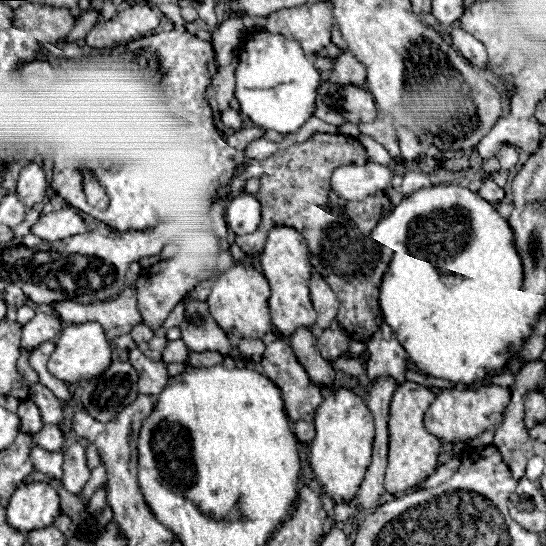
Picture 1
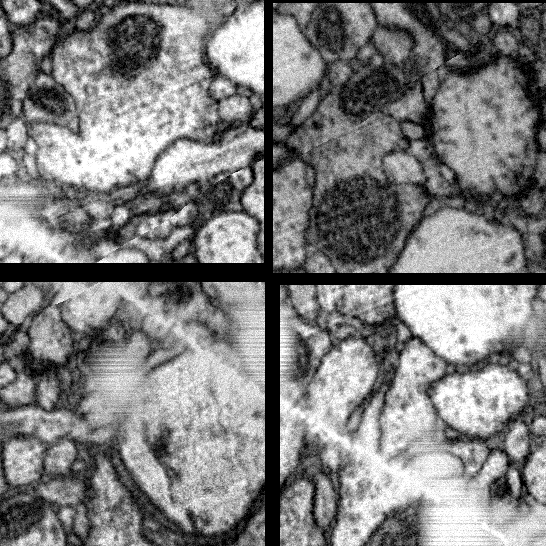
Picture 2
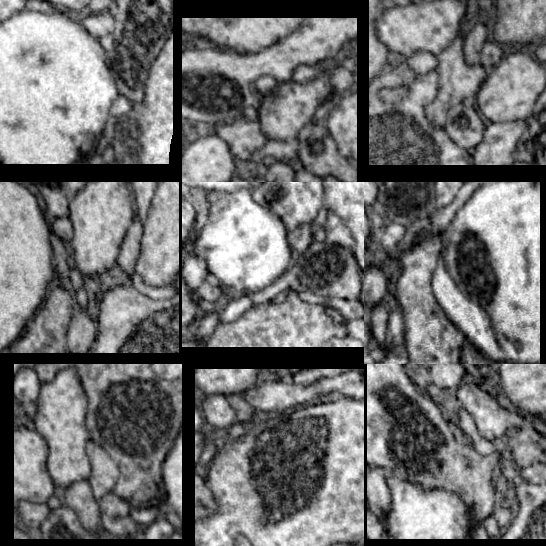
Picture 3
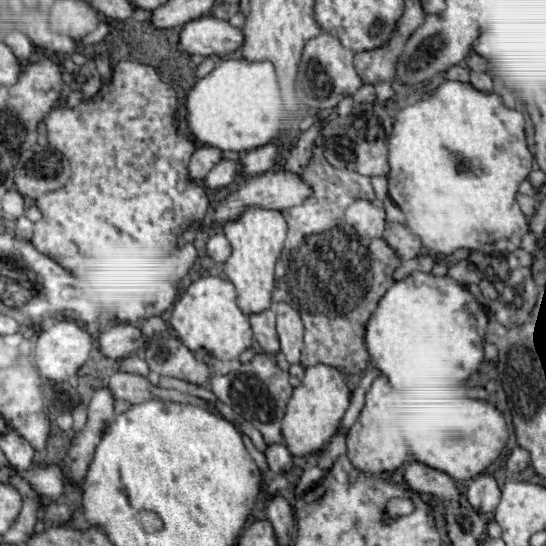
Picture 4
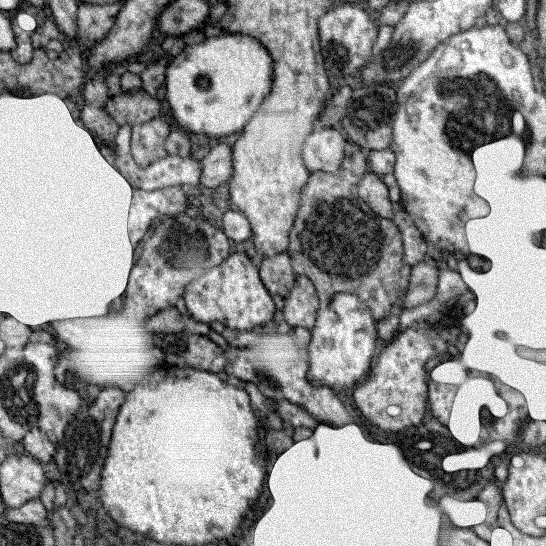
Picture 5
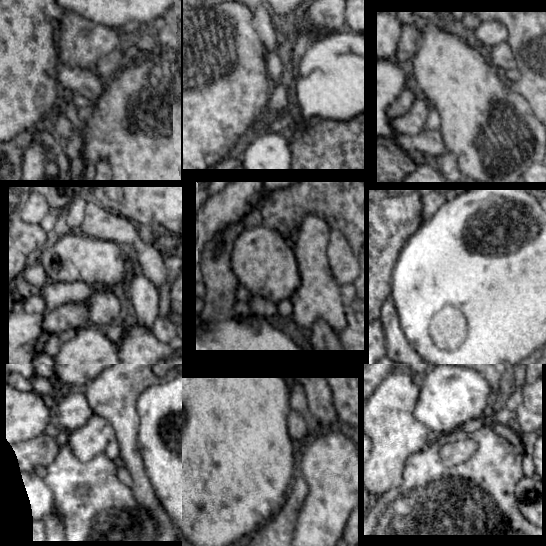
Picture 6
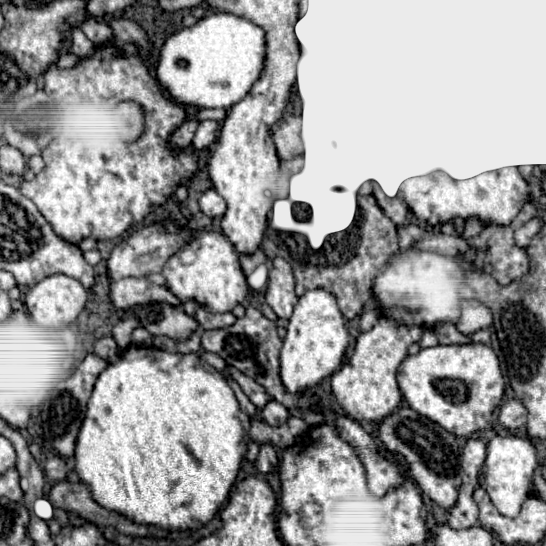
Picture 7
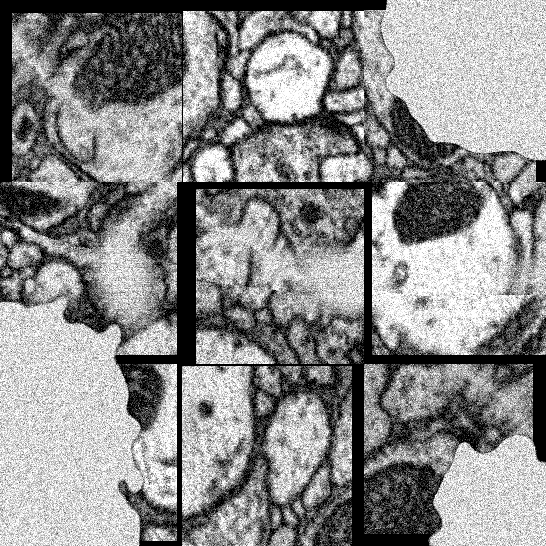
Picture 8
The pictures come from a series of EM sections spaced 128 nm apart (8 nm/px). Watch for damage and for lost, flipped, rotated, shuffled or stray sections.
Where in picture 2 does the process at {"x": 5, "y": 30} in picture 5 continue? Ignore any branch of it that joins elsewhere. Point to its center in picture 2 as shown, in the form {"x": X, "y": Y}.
{"x": 21, "y": 7}

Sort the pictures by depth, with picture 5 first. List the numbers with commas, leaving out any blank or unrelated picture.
5, 7, 4, 2, 3, 1, 8, 6

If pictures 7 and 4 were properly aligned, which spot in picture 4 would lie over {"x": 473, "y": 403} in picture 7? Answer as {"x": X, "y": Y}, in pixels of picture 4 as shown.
{"x": 481, "y": 448}

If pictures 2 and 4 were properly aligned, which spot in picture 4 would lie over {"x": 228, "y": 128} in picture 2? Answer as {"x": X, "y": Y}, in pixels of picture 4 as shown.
{"x": 221, "y": 188}

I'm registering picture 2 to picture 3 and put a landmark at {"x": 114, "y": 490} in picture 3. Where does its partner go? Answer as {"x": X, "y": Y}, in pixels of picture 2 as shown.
{"x": 340, "y": 303}

